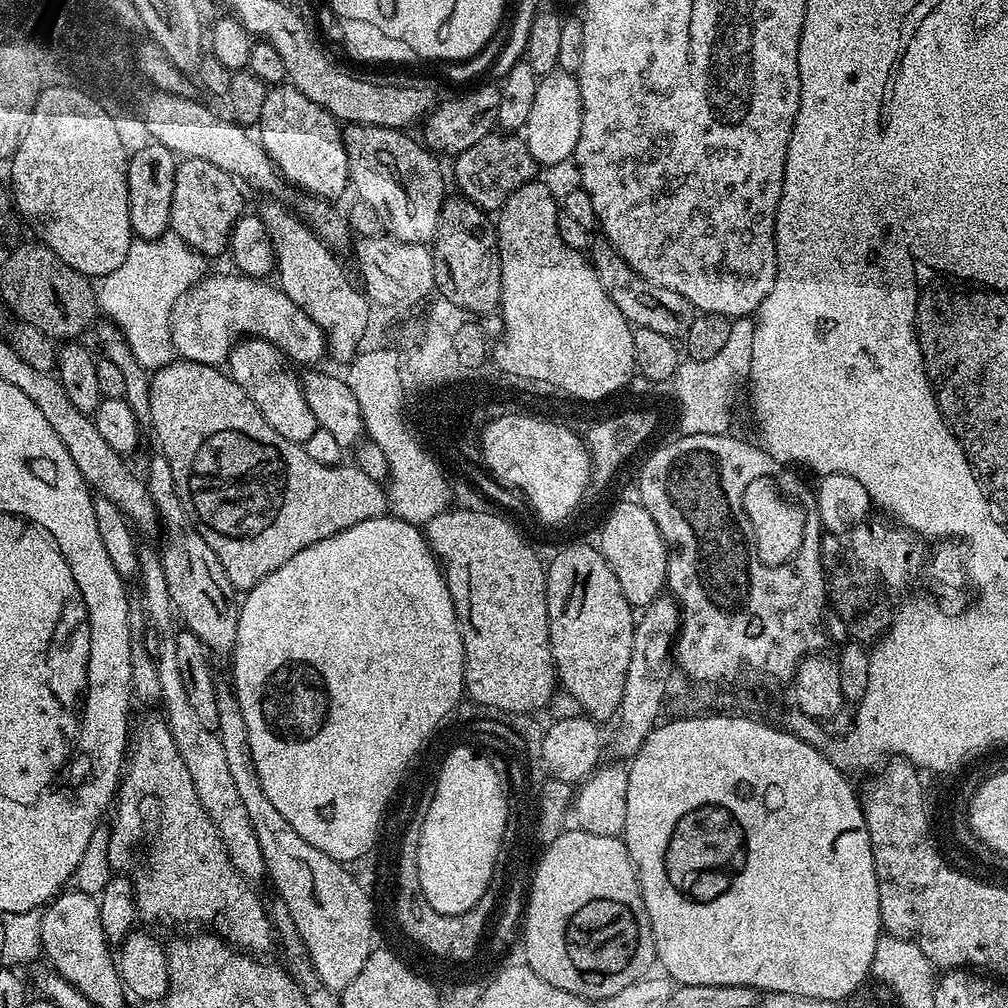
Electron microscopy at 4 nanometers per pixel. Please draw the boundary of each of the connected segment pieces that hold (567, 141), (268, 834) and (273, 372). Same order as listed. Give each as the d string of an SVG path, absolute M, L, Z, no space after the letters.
M557 70L539 77L538 90L534 90L534 106L522 129L522 139L528 144L528 152L535 158L537 165L560 164L563 160L571 161L575 157L578 138L582 134L583 109L580 81L573 73Z
M217 679L215 685L218 722L214 731L222 742L222 750L226 753L226 763L230 769L234 786L238 789L242 803L246 806L246 815L254 825L254 834L258 834L258 846L262 850L265 873L270 880L272 878L276 886L276 894L279 899L284 900L289 915L294 918L302 941L306 944L306 950L309 951L310 958L313 960L318 978L325 983L326 987L342 990L350 986L354 978L358 978L358 970L366 966L366 958L373 950L372 900L364 893L363 886L344 869L347 867L341 861L322 854L318 846L310 846L310 842L306 842L306 838L301 838L298 830L294 830L294 826L290 826L290 822L282 818L281 812L271 804L270 798L266 798L262 790L262 782L258 782L258 770L254 770L254 754L250 754L250 734L246 734L246 718L242 718L242 706L238 706L236 689L227 679Z
M255 338L241 340L228 355L226 371L234 382L238 382L238 386L242 386L242 390L246 390L250 402L262 410L262 418L266 418L266 422L270 422L270 426L274 426L282 438L304 445L310 434L314 434L318 425L310 406L306 406L301 377L292 373L294 368L288 357L273 344Z

